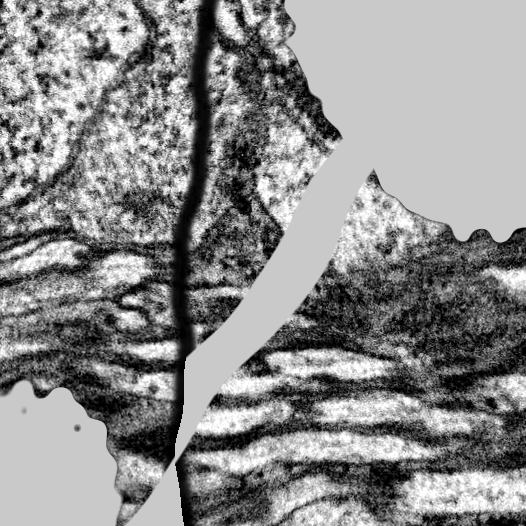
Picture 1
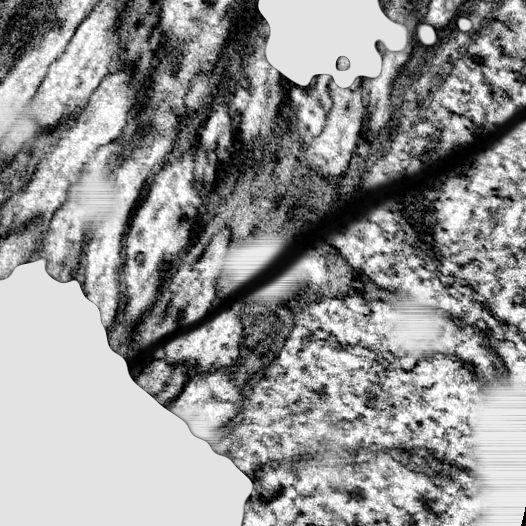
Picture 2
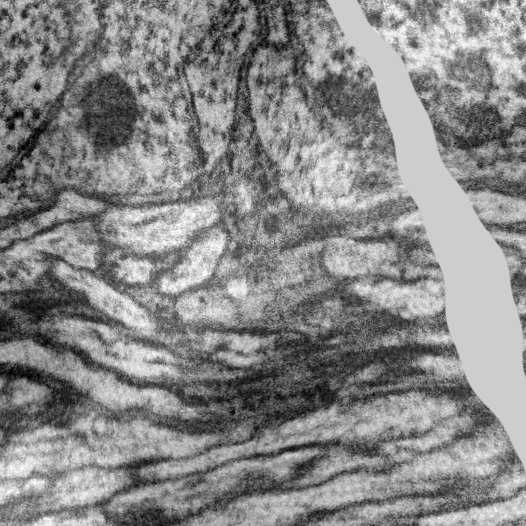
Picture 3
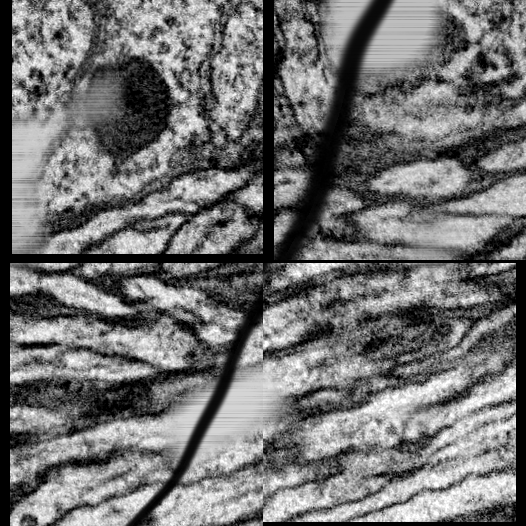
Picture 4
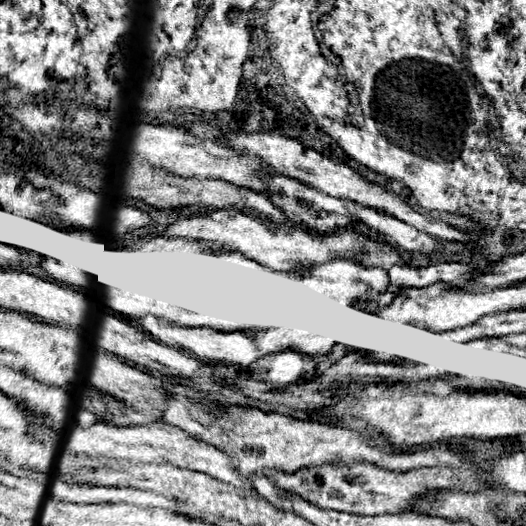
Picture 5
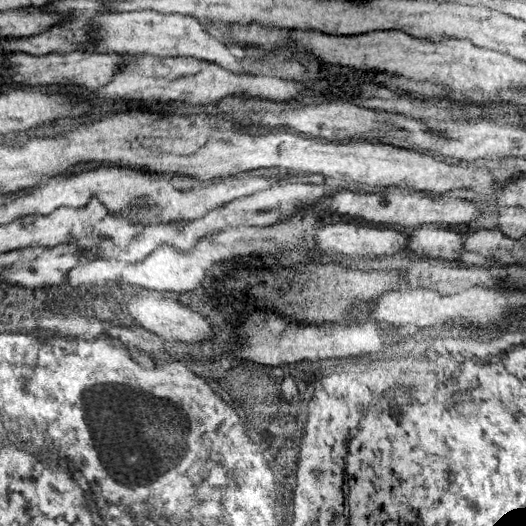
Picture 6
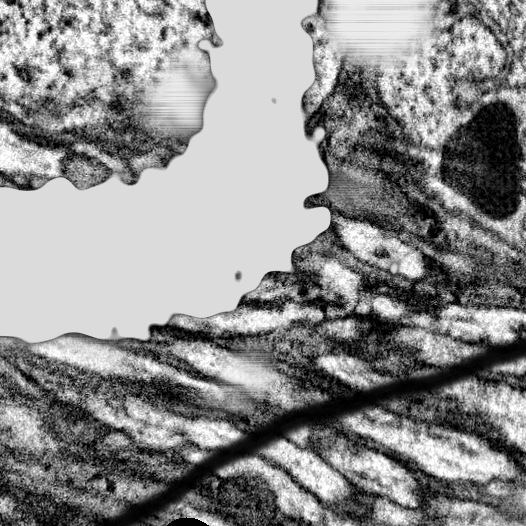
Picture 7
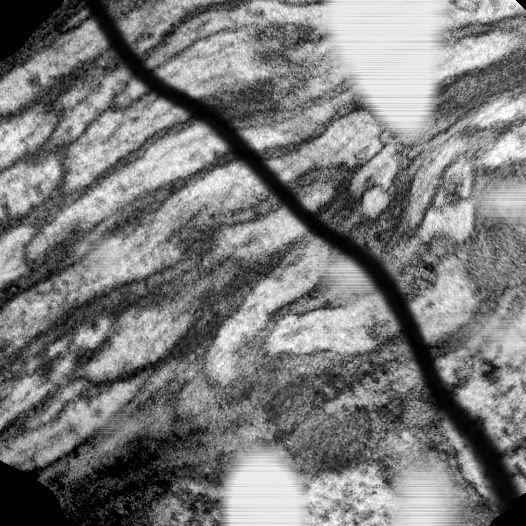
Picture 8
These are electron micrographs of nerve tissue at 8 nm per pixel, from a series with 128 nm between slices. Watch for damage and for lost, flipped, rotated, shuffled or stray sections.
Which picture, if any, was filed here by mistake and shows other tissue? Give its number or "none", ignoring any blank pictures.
none

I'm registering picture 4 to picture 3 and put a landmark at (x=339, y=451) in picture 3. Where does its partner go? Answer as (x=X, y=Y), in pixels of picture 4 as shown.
(x=358, y=416)

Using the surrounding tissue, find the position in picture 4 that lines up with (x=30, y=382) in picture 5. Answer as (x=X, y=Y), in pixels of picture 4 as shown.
(x=510, y=322)

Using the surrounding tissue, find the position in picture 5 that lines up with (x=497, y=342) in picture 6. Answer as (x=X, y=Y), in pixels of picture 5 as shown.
(x=80, y=94)

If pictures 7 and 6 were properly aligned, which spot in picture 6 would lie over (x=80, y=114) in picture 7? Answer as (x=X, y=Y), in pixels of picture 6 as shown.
(x=493, y=369)

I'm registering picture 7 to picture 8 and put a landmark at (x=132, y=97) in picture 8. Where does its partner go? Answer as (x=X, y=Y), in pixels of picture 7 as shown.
(x=289, y=457)

